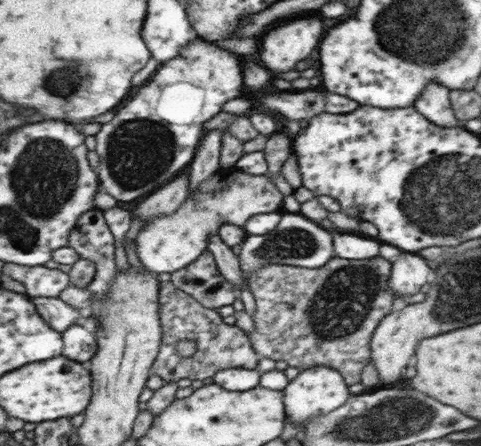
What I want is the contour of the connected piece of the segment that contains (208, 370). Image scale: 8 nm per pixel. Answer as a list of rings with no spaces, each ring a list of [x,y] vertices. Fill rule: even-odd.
[[[170,281],[160,283],[160,321],[161,347],[153,361],[153,375],[160,377],[164,383],[176,382],[178,379],[203,380],[212,377],[218,370],[226,368],[255,369],[260,357],[253,349],[248,336],[236,325],[226,324],[217,310],[202,306],[190,294],[184,293]],[[188,339],[194,341],[194,353],[182,357],[176,352],[176,343]]]

